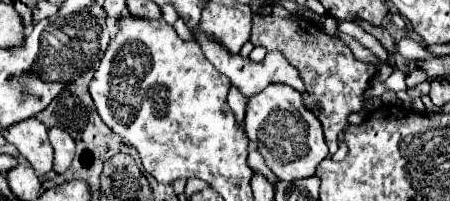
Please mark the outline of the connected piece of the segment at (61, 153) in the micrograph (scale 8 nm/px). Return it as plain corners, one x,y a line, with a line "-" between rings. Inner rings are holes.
50,128
48,130
48,136
50,136
50,142
56,150
56,156
54,156
54,170
58,174
66,172
74,160
74,140
72,136
62,130
62,128

